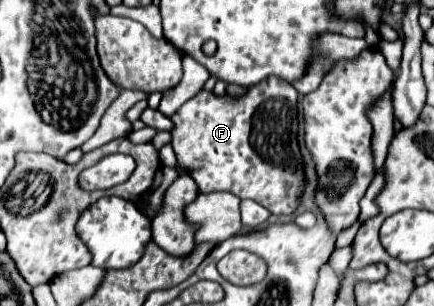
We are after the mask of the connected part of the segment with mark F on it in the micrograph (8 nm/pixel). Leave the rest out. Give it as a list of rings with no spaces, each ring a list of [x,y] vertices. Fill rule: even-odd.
[[[265,78],[261,80],[257,86],[251,86],[245,94],[241,96],[229,96],[229,94],[223,94],[223,96],[217,96],[215,92],[207,92],[207,90],[201,90],[197,96],[193,96],[191,100],[187,100],[179,110],[177,114],[173,114],[173,140],[171,140],[171,146],[177,154],[177,166],[175,170],[177,172],[187,172],[199,186],[199,192],[217,192],[217,190],[225,190],[225,192],[231,192],[235,196],[239,196],[241,200],[249,198],[249,200],[255,200],[257,204],[261,204],[263,208],[267,208],[271,214],[291,214],[295,212],[297,204],[299,204],[299,196],[303,192],[303,168],[301,168],[301,154],[299,154],[299,146],[297,146],[297,90],[285,82],[283,78]]]

